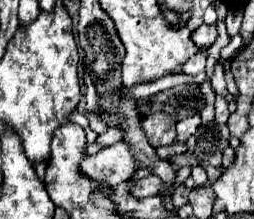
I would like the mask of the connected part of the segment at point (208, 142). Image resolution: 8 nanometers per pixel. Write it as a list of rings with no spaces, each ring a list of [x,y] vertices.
[[[214,123],[212,127],[198,127],[198,131],[186,141],[188,145],[188,153],[172,157],[170,163],[174,165],[174,169],[178,171],[180,167],[188,165],[200,165],[208,163],[212,167],[220,167],[222,165],[222,151],[228,147],[228,127],[226,125],[218,125]]]

